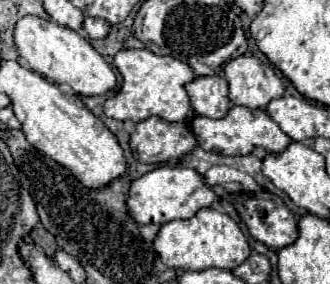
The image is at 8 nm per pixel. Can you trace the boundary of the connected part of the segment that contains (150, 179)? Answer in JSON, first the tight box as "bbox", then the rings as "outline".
{"bbox":[128,168,220,224],"outline":[[[156,168],[130,184],[128,212],[138,224],[166,224],[178,218],[192,218],[204,208],[212,208],[220,196],[204,182],[204,176],[192,168]]]}

